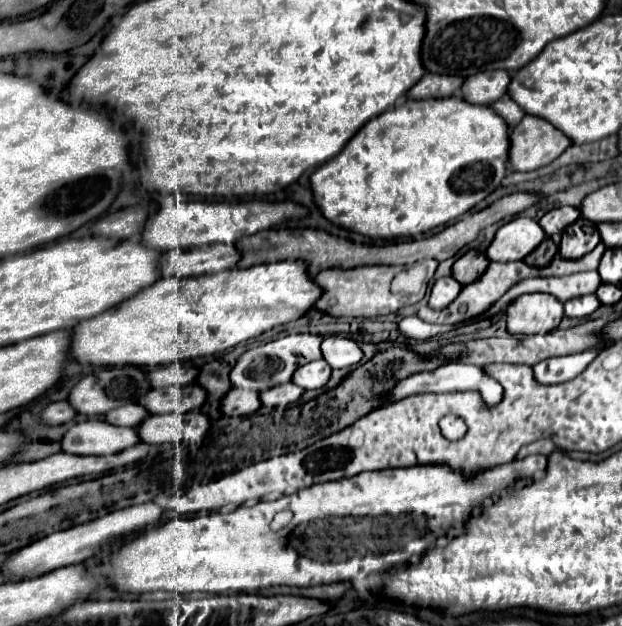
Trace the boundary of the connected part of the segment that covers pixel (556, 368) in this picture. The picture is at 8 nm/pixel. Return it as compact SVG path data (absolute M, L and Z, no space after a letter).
M597 345L593 349L585 349L581 353L575 355L567 355L567 357L553 357L553 359L545 359L541 363L537 363L533 367L533 377L537 383L541 385L555 385L555 383L563 383L569 381L573 377L577 377L591 361L593 357L601 351L603 347Z

